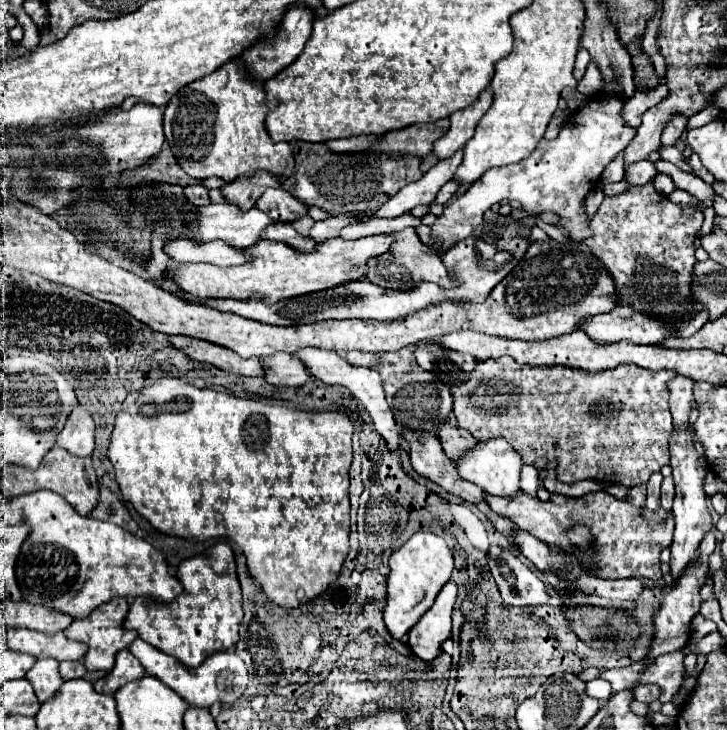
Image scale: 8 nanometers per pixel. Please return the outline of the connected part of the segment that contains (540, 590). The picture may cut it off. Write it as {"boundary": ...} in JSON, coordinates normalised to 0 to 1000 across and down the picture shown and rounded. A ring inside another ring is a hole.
{"boundary":[[[675,748],[670,756],[675,786],[689,819],[703,830],[741,830],[755,822],[750,800],[706,756]]]}

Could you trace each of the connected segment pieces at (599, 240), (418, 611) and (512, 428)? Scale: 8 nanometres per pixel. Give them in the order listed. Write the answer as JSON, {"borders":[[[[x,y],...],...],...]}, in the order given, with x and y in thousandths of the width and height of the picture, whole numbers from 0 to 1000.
{"borders":[[[[895,252],[865,255],[851,268],[832,268],[813,301],[818,323],[805,329],[846,381],[851,416],[920,438],[931,460],[959,458],[972,441],[972,427],[950,430],[950,378],[959,359],[953,329],[961,301],[948,299],[948,288],[961,285],[926,279],[917,268],[904,266]]],[[[574,729],[538,759],[535,775],[538,784],[532,789],[532,825],[527,833],[527,849],[535,868],[543,877],[552,877],[596,830],[604,808],[618,797],[623,784],[623,759],[607,734],[593,729]]],[[[692,488],[686,493],[659,493],[651,521],[620,532],[623,564],[629,581],[645,589],[653,603],[695,600],[714,619],[719,636],[733,636],[744,625],[755,633],[766,627],[766,655],[777,663],[821,658],[827,663],[879,666],[890,663],[898,647],[920,636],[920,601],[927,586],[917,553],[917,523],[928,515],[928,510],[895,510],[873,499],[857,499],[818,512],[772,501],[728,504],[711,499],[703,488]]]]}

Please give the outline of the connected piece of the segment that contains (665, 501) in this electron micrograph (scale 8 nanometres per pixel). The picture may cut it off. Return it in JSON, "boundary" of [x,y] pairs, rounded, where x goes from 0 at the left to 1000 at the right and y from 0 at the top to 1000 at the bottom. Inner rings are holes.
{"boundary":[[[915,655],[915,658],[912,658],[912,666],[909,666],[909,696],[915,696],[917,701],[923,701],[926,679],[928,679],[926,655]]]}

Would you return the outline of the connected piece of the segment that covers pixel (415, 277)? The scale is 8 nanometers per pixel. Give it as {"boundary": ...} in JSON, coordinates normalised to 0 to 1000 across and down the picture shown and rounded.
{"boundary":[[[557,312],[554,318],[543,318],[543,337],[538,340],[538,348],[510,353],[505,381],[513,389],[519,389],[524,395],[538,395],[538,397],[568,397],[579,386],[598,386],[607,395],[629,392],[629,386],[618,378],[604,345],[598,340],[582,334],[568,312]]]}

